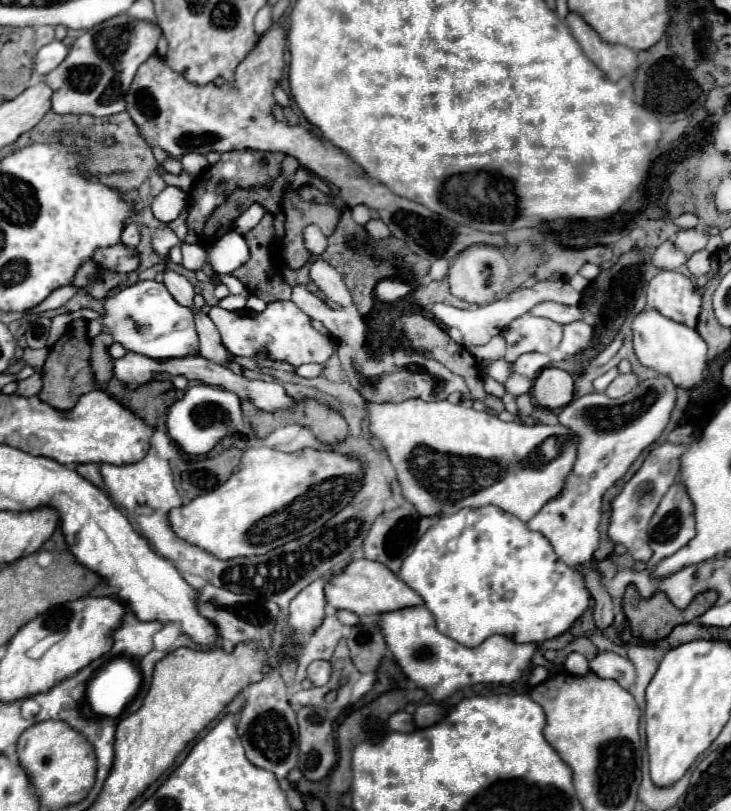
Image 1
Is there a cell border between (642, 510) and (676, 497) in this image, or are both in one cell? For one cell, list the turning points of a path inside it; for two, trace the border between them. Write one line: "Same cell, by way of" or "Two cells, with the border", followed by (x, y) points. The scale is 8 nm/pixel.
Two cells, with the border (645, 564), (653, 555), (653, 551), (649, 546), (649, 535), (647, 532), (649, 522), (652, 520), (657, 506), (668, 492), (668, 489), (678, 481)

